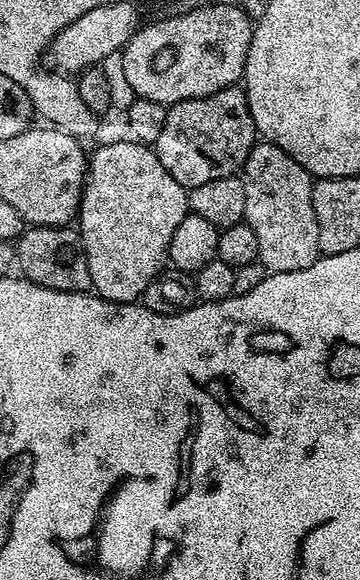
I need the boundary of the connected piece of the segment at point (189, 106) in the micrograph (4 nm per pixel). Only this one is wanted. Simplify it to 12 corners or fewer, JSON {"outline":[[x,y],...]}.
{"outline":[[243,88],[171,106],[154,148],[182,188],[237,176],[256,144]]}

